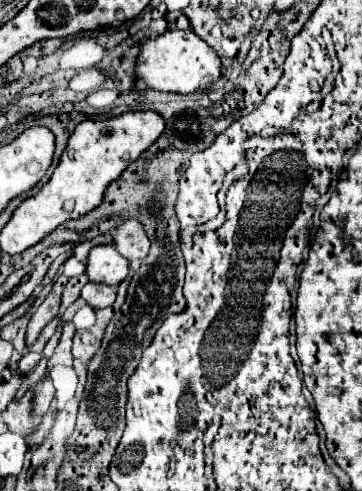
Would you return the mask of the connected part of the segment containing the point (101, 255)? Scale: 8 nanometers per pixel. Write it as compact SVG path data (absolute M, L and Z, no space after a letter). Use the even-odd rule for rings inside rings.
M99 245L93 247L87 257L87 275L95 283L107 283L107 285L119 285L125 281L129 273L129 261L121 257L115 247L111 245Z

